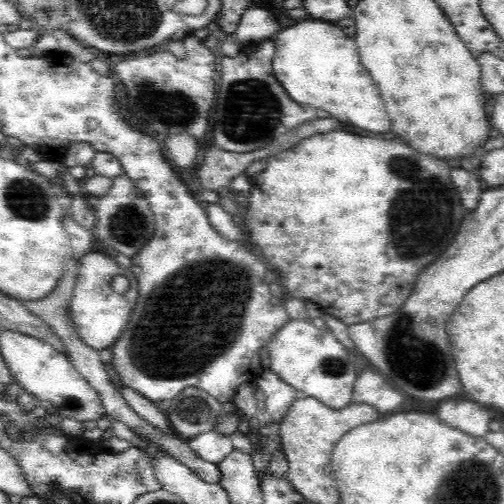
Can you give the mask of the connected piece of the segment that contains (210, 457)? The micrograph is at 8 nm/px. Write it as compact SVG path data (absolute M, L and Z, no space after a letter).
M216 428L205 434L200 434L197 438L188 440L188 445L194 454L202 457L202 460L217 465L235 449L230 436L219 434Z

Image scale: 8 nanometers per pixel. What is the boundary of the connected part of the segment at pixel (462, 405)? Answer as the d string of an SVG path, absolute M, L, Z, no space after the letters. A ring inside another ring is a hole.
M442 400L438 406L437 415L440 420L453 428L482 438L489 432L489 424L492 420L490 412L486 408L482 408L480 404L474 404L472 400L468 400L468 402L466 400L462 400L462 402Z

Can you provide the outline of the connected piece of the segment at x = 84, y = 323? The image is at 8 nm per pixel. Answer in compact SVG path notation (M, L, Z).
M92 251L79 258L77 280L74 287L73 297L70 301L69 311L73 325L78 331L78 336L92 348L101 350L111 347L120 338L121 332L126 328L134 305L138 300L139 286L134 284L132 290L126 294L116 294L110 286L114 276L127 276L132 280L133 274L130 270L122 270L114 258L108 258L106 254Z

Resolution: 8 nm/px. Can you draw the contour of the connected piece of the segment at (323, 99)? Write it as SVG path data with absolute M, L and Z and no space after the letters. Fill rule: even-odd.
M302 20L280 29L270 39L276 47L272 61L274 76L292 100L322 108L330 116L370 132L393 132L376 81L361 63L355 37L348 37L336 22Z

